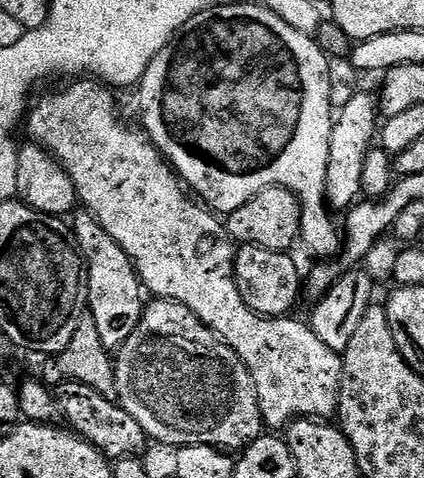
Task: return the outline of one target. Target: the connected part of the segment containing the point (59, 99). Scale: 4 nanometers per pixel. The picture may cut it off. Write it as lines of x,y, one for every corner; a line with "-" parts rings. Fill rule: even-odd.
76,78
65,84
68,84
65,88
46,93
37,104
35,101
27,109
26,125
32,135
29,137
35,143
43,144
70,174
79,203
91,212
114,242
126,250
140,275
141,285
153,297
185,304
206,327
214,330
239,354
252,376
260,416
269,429
283,429
301,418
335,417
340,407
341,353
330,350
330,346
326,346
307,323
299,324
293,318
269,318
250,311
246,302
242,302
242,294
236,285
234,241
221,217
185,191
174,175
172,165
143,131
135,132
116,117
116,100
109,85
95,78

